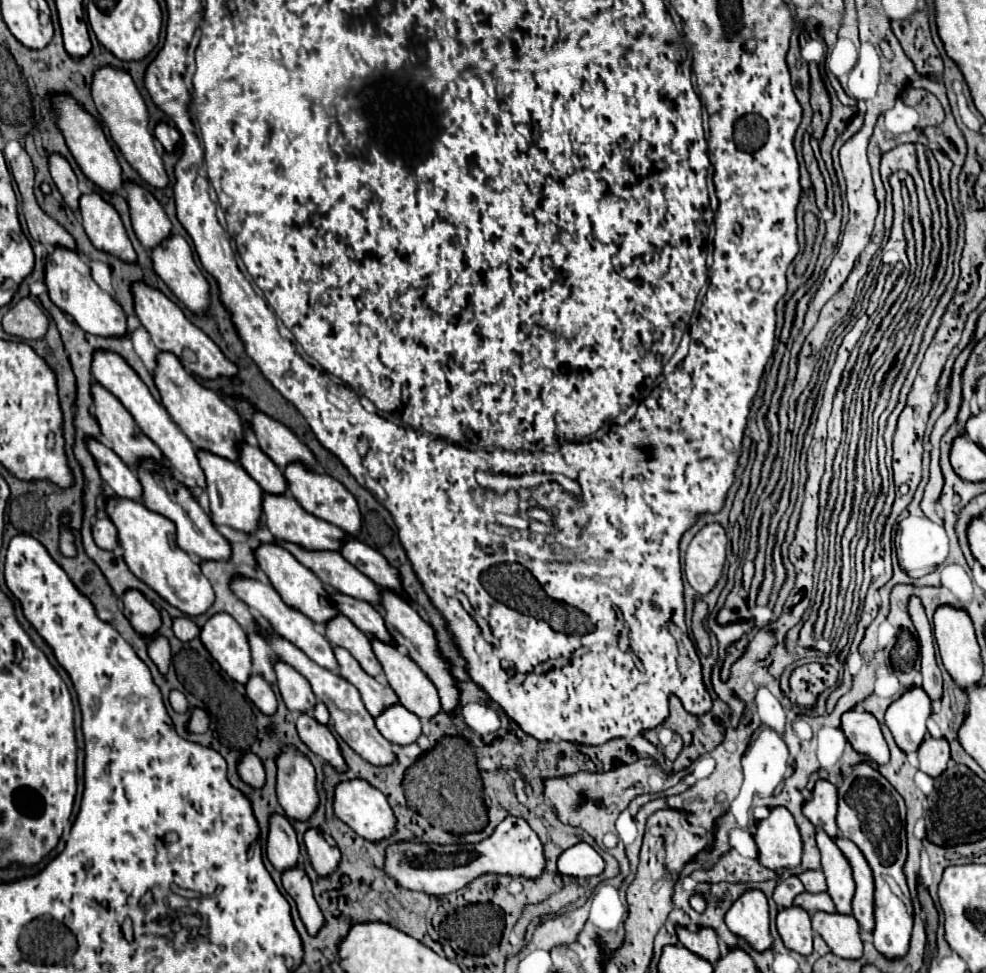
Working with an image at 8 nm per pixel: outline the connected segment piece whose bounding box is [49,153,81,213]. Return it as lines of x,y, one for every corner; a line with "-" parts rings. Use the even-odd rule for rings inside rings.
53,153
53,157
49,157
49,171
51,171
51,177
53,177
57,189
61,191
65,203
77,213
81,191
77,189
77,177
75,177
71,165
67,163
65,157
61,157
59,153

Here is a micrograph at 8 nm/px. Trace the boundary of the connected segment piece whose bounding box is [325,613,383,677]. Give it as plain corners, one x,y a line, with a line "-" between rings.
339,613
337,617
333,617
333,621
329,621
329,625
325,625
325,637
331,645
347,649
359,661
365,673
369,673
371,677
381,677
383,669
373,655
369,637
361,629
357,629
345,615

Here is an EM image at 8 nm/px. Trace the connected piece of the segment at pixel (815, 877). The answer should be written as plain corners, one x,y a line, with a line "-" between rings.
807,869
799,875
803,887
811,893
817,893
817,891
825,891
827,885
825,885
825,877
821,873
821,869

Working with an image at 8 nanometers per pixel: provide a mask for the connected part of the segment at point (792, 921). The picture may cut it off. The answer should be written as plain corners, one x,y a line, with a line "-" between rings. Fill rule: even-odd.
795,905
789,909
779,909
777,931
787,949
801,955
809,955
813,951
813,929
805,909
797,909

